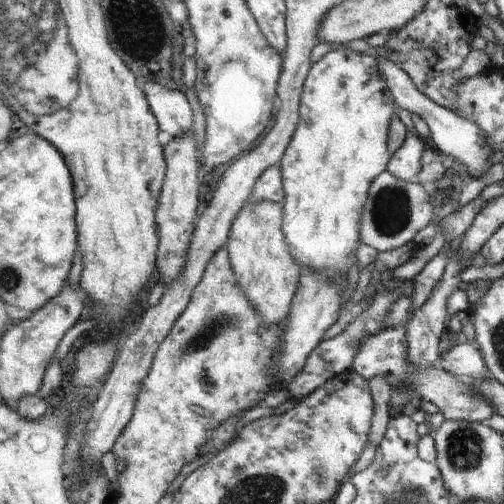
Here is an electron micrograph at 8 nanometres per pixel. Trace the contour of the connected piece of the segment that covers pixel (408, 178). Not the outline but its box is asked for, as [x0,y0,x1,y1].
[386,127,424,183]

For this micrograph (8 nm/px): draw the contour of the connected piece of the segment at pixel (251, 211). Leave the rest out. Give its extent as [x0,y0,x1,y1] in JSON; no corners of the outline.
[225,202,301,324]

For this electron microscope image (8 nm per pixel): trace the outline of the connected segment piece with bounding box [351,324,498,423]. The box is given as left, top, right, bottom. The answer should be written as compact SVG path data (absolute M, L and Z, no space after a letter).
M406 324L380 330L378 334L366 336L364 342L358 346L358 352L354 356L352 372L356 372L360 378L369 381L374 376L382 376L391 390L408 390L414 392L420 401L431 403L433 408L440 412L447 420L466 420L467 422L484 423L490 420L494 414L498 414L492 404L484 398L484 394L474 394L470 383L463 378L450 375L435 368L414 368L408 358L406 346Z

